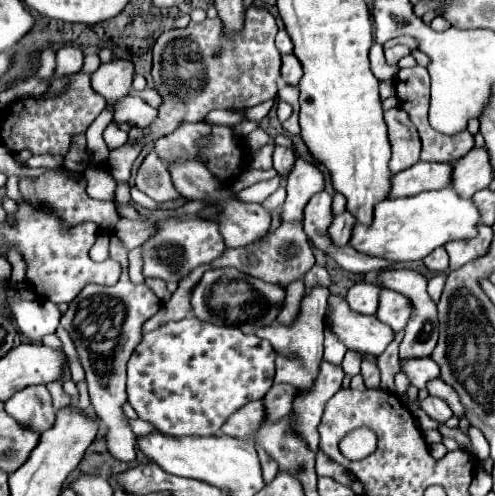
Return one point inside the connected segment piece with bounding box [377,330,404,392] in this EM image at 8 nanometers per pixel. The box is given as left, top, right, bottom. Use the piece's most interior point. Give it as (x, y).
(388, 362)

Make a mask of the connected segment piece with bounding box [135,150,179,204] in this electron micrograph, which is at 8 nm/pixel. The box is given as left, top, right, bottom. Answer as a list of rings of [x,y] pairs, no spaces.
[[[153,150],[139,166],[135,176],[135,186],[141,192],[145,192],[149,198],[153,198],[157,204],[165,204],[173,198],[179,198],[179,192],[173,188],[169,180],[167,166],[163,166],[163,162],[159,160],[159,156],[155,156]]]

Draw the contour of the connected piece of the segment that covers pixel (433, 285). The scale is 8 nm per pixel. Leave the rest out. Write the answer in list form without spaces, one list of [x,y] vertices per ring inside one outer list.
[[[435,274],[435,276],[429,280],[427,292],[429,292],[429,296],[431,296],[435,302],[437,302],[439,296],[441,296],[441,290],[443,290],[443,286],[445,286],[445,280],[447,280],[447,274]]]

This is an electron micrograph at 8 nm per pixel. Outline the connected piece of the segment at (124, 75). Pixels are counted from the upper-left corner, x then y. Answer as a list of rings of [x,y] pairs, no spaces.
[[[115,58],[107,64],[101,64],[91,74],[91,86],[95,92],[105,96],[107,104],[115,104],[119,98],[127,96],[133,80],[133,62]]]

